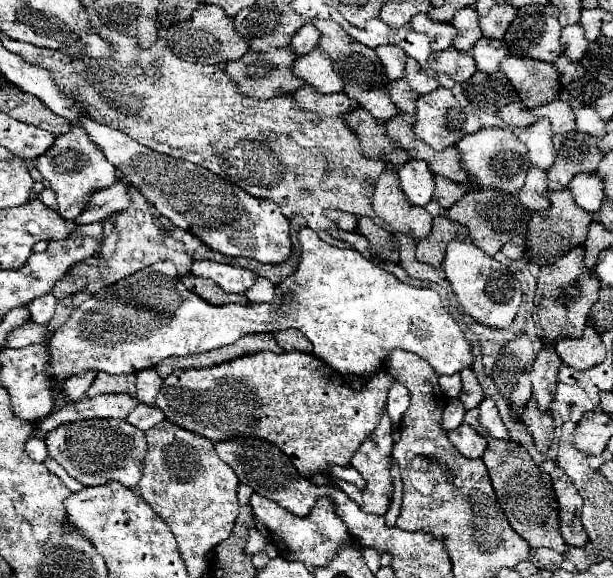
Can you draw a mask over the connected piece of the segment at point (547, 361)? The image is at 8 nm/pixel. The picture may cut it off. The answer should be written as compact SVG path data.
M543 347L537 353L535 365L531 369L531 381L533 381L533 397L539 405L539 409L547 411L551 401L555 399L557 391L557 371L561 367L561 359L555 353L555 347Z

